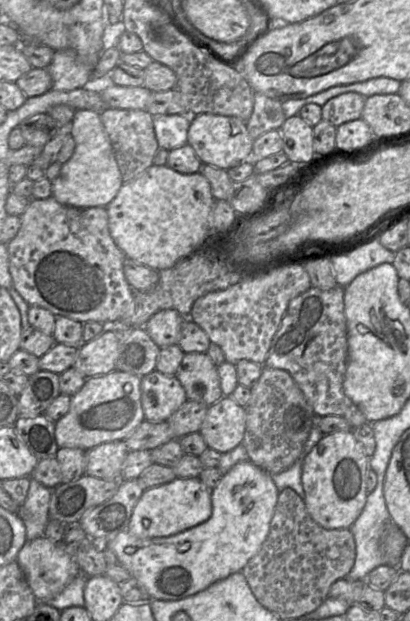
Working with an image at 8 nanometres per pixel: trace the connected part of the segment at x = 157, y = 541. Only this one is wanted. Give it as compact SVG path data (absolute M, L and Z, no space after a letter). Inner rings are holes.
M250 460L241 461L223 475L212 489L212 515L207 521L168 537L139 538L126 530L102 543L117 555L118 561L131 576L145 587L150 600L180 600L192 596L217 581L242 572L248 561L259 552L268 536L279 495L271 475Z

